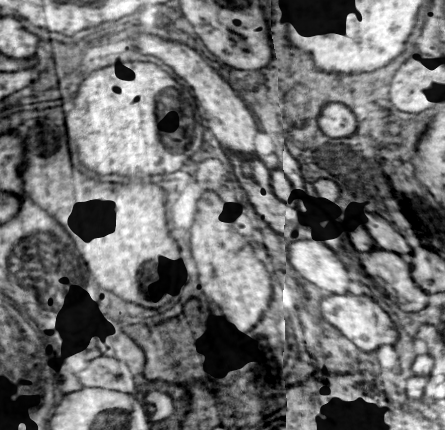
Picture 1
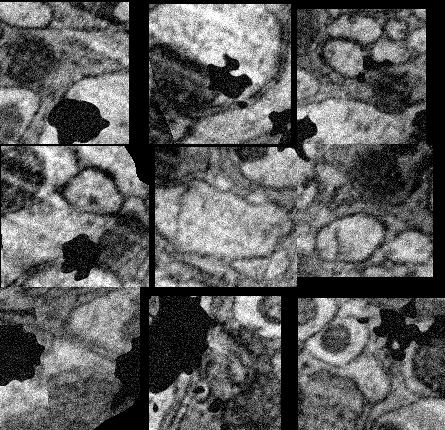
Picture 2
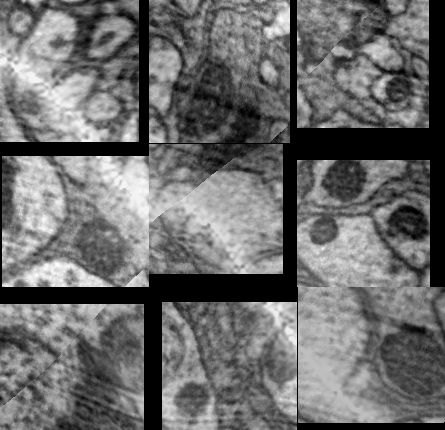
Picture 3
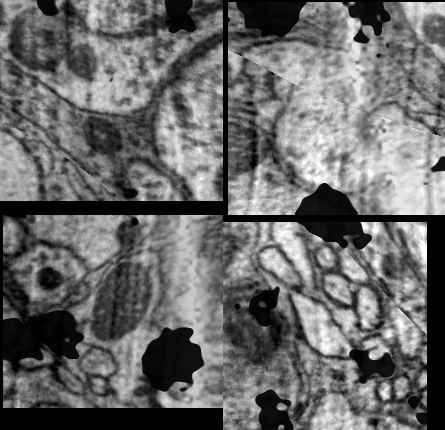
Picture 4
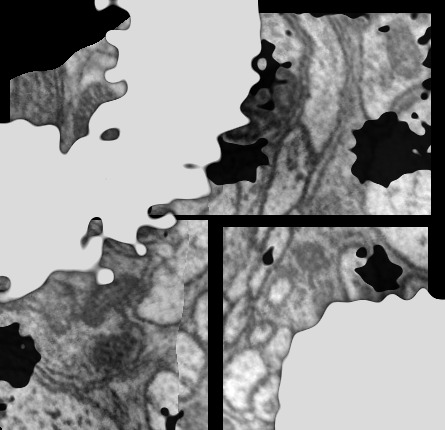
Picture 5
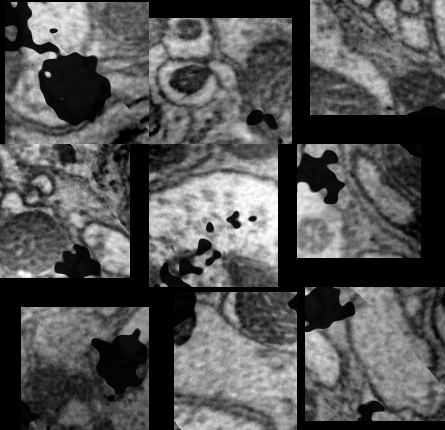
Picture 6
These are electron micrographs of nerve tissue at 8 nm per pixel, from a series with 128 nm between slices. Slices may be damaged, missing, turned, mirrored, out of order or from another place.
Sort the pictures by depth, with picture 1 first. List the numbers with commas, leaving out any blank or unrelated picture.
1, 5, 2, 6, 3, 4

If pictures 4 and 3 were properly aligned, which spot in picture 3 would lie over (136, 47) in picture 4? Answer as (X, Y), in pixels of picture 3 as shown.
(19, 317)

